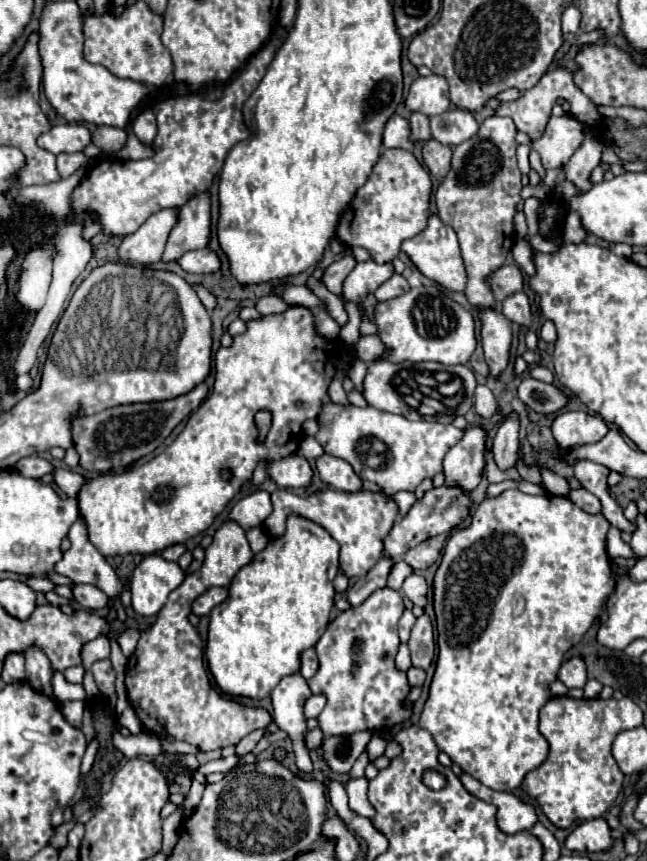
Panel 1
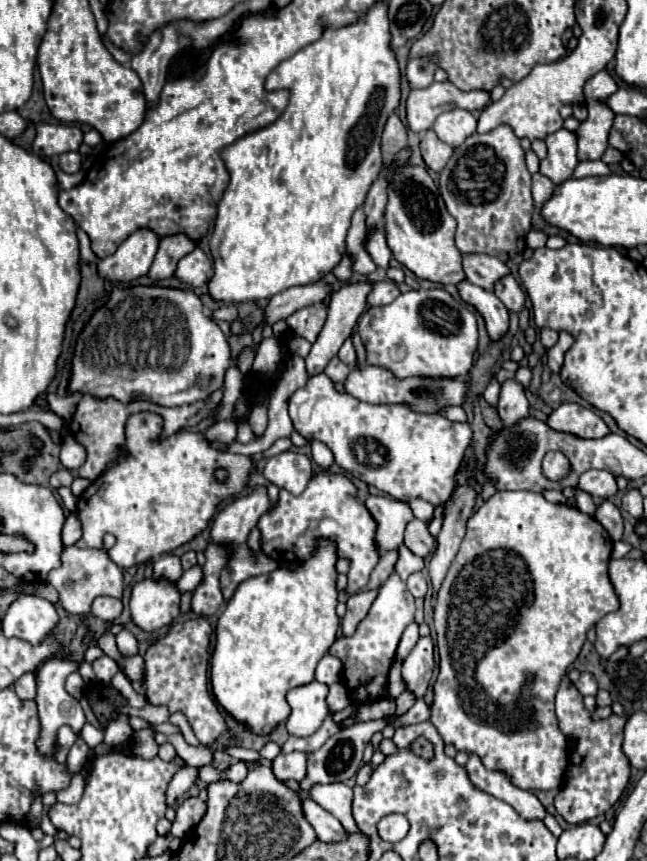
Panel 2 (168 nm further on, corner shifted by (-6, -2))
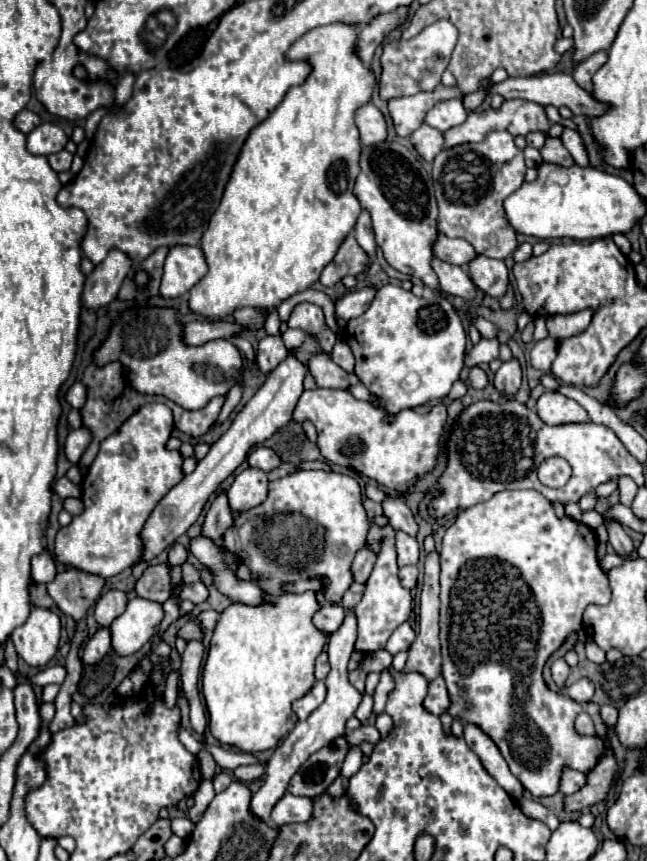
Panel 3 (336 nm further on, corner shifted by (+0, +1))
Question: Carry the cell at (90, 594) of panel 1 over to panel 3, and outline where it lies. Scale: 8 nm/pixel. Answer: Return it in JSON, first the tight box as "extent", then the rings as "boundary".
{"extent":[94,590,128,626],"boundary":[[[108,590],[106,594],[102,594],[100,600],[96,602],[96,608],[94,608],[96,622],[100,626],[110,626],[112,620],[124,612],[126,600],[128,600],[126,594],[120,590]]]}

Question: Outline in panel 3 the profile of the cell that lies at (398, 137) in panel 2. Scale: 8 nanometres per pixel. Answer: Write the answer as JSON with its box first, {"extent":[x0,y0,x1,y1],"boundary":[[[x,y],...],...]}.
{"extent":[356,104,388,146],"boundary":[[[366,104],[356,112],[356,126],[360,130],[360,138],[364,146],[380,144],[388,138],[386,118],[374,104]]]}

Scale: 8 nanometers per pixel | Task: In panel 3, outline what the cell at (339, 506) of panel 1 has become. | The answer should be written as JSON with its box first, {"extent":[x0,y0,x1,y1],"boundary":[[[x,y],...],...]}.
{"extent":[224,470,368,604],"boundary":[[[298,470],[290,476],[270,482],[270,492],[266,502],[258,508],[240,514],[234,520],[234,526],[224,534],[224,546],[242,558],[244,564],[252,568],[260,576],[258,584],[262,590],[270,594],[282,592],[304,592],[304,590],[320,590],[320,582],[314,582],[316,576],[328,576],[330,586],[326,590],[326,598],[334,604],[342,600],[342,594],[350,588],[352,580],[352,560],[354,554],[366,544],[368,534],[368,516],[362,508],[360,486],[352,476],[340,472],[326,470]]]}

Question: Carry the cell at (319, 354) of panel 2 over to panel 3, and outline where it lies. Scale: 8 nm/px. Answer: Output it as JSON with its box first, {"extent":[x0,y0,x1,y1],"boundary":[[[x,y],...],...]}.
{"extent":[142,354,308,560],"boundary":[[[288,354],[284,362],[266,378],[266,382],[260,386],[260,390],[252,396],[252,400],[238,412],[230,428],[212,444],[210,452],[198,462],[196,470],[192,474],[186,474],[180,484],[176,484],[154,508],[150,514],[144,530],[144,554],[142,560],[150,560],[156,554],[160,554],[164,548],[172,546],[178,536],[182,536],[200,516],[206,500],[220,488],[220,484],[248,458],[248,452],[254,448],[254,444],[262,444],[268,440],[268,436],[274,436],[288,420],[292,420],[292,410],[304,392],[304,376],[308,374],[308,366],[304,366],[296,354]]]}

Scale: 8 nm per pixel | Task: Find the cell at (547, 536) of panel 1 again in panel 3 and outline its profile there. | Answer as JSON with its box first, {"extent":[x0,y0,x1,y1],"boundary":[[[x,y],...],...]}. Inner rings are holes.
{"extent":[440,490,612,798],"boundary":[[[516,490],[498,492],[492,500],[462,510],[446,530],[440,550],[440,654],[442,678],[450,696],[446,714],[462,724],[476,724],[492,738],[512,774],[536,798],[558,792],[560,770],[564,766],[588,772],[604,750],[604,742],[598,736],[580,736],[574,730],[574,718],[582,712],[584,704],[554,692],[542,676],[546,660],[572,632],[582,628],[584,608],[590,604],[608,604],[612,596],[596,548],[598,536],[592,528],[568,516],[558,518],[552,502],[544,500],[540,492]],[[524,582],[530,586],[534,600],[524,600]]]}

